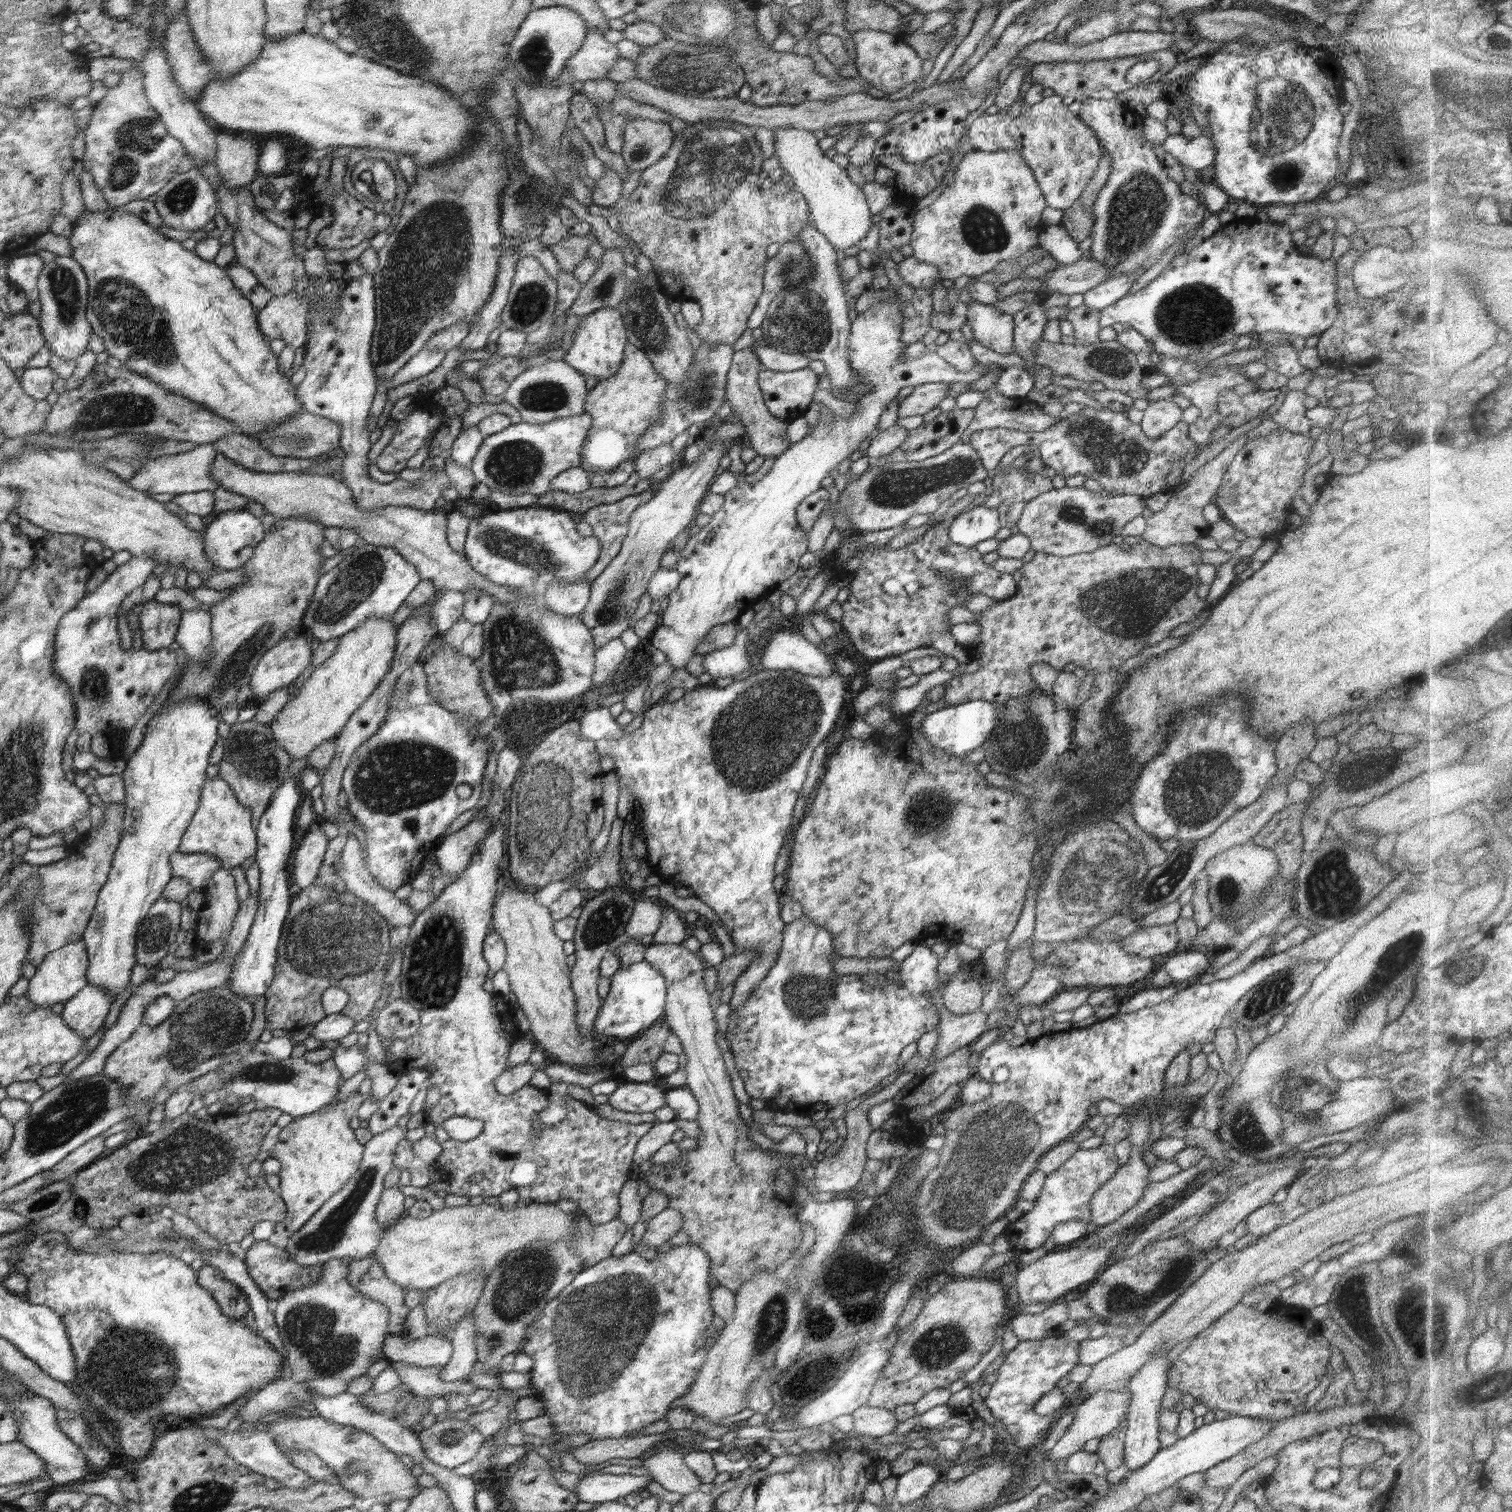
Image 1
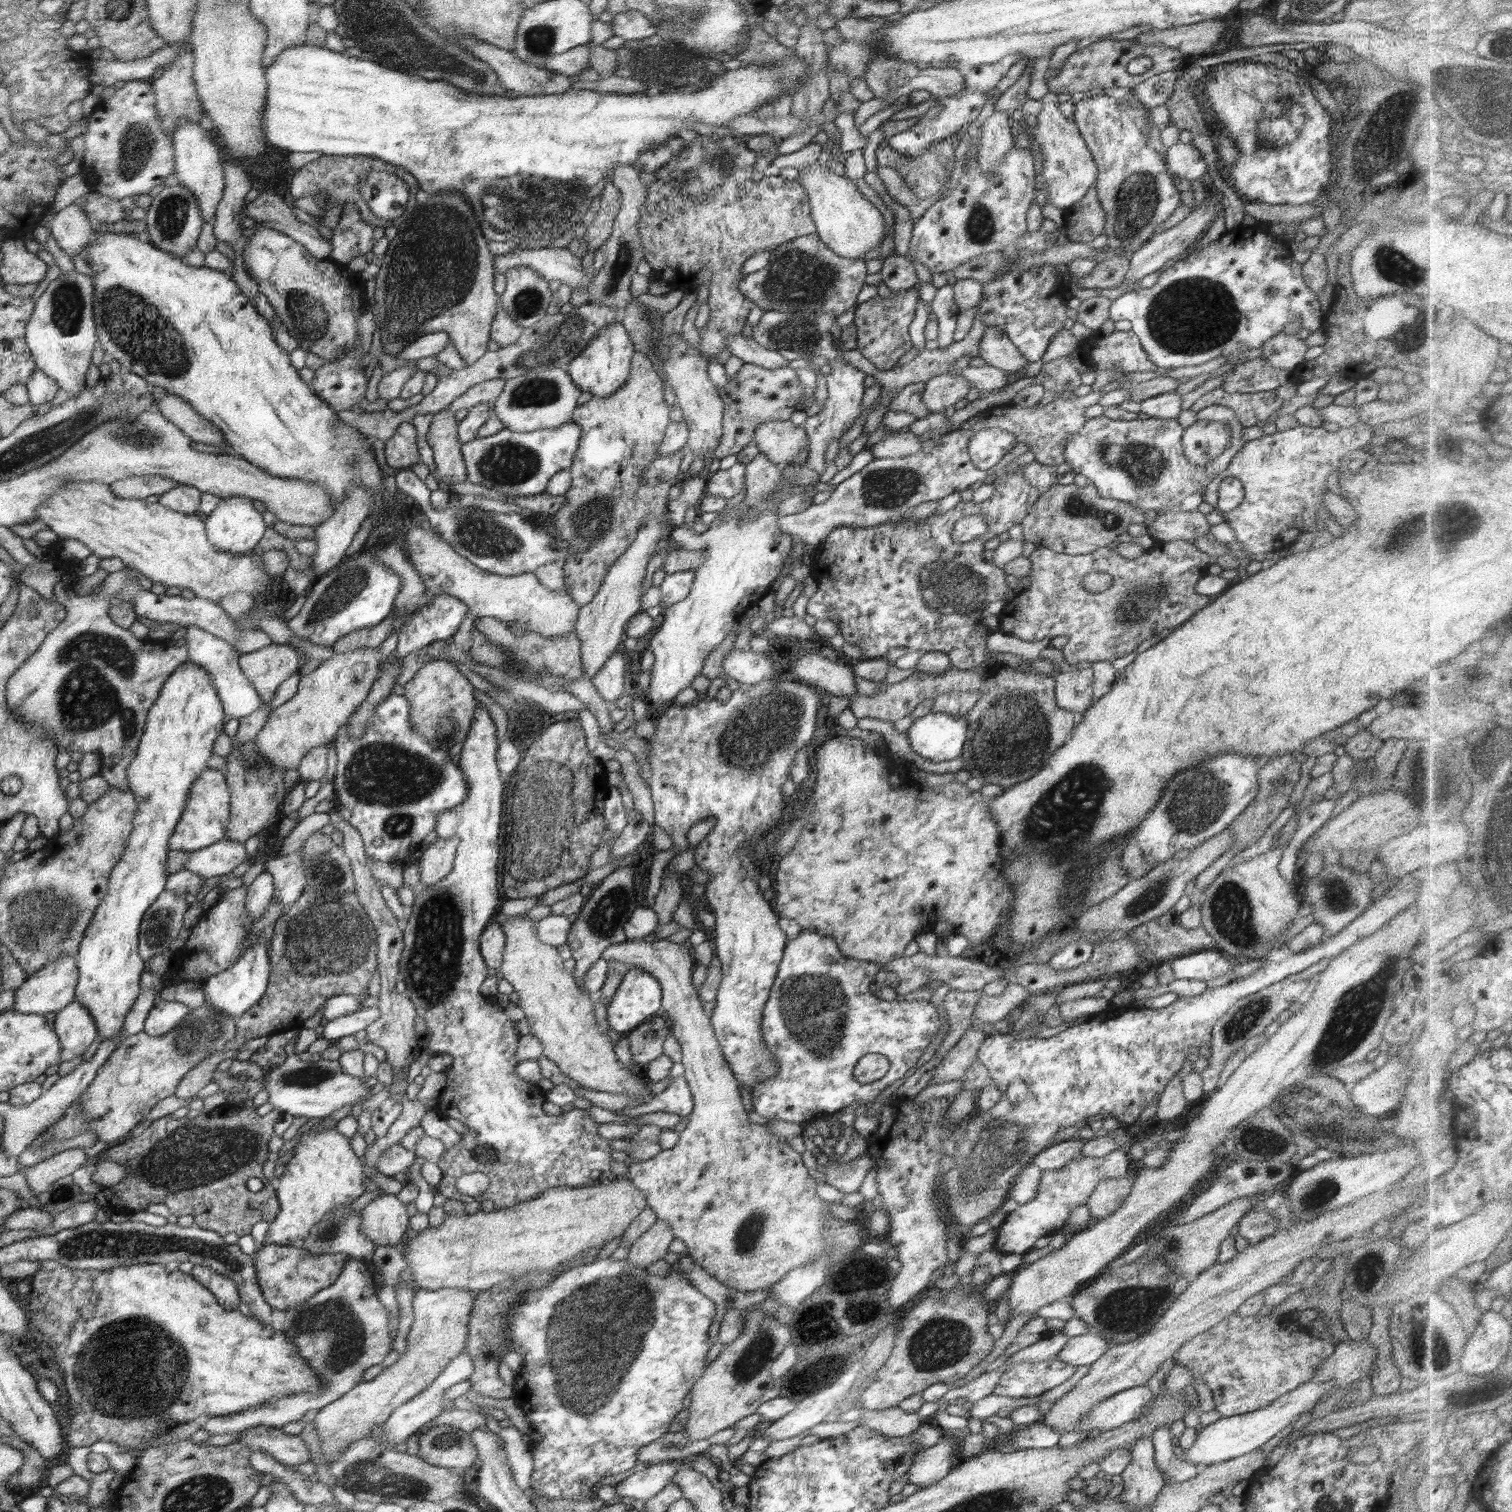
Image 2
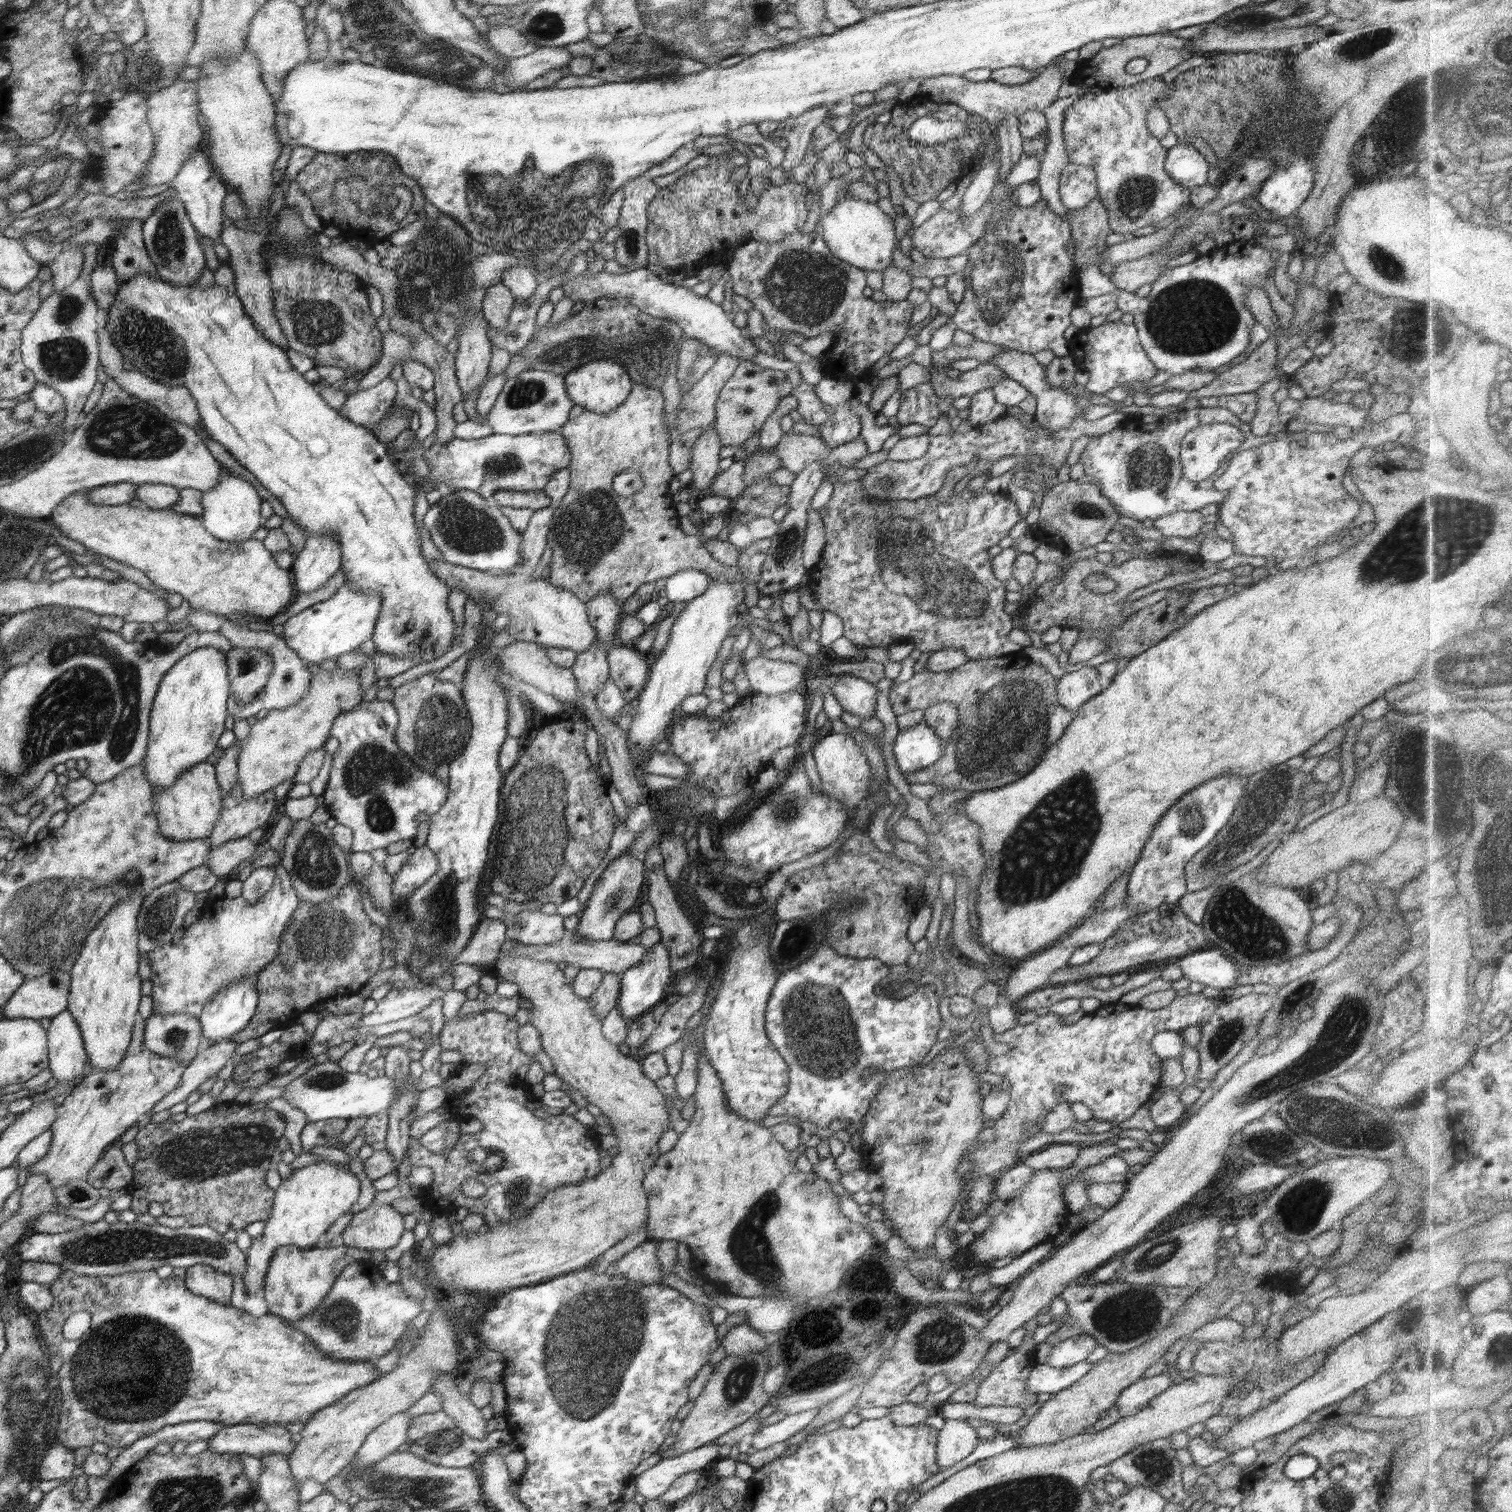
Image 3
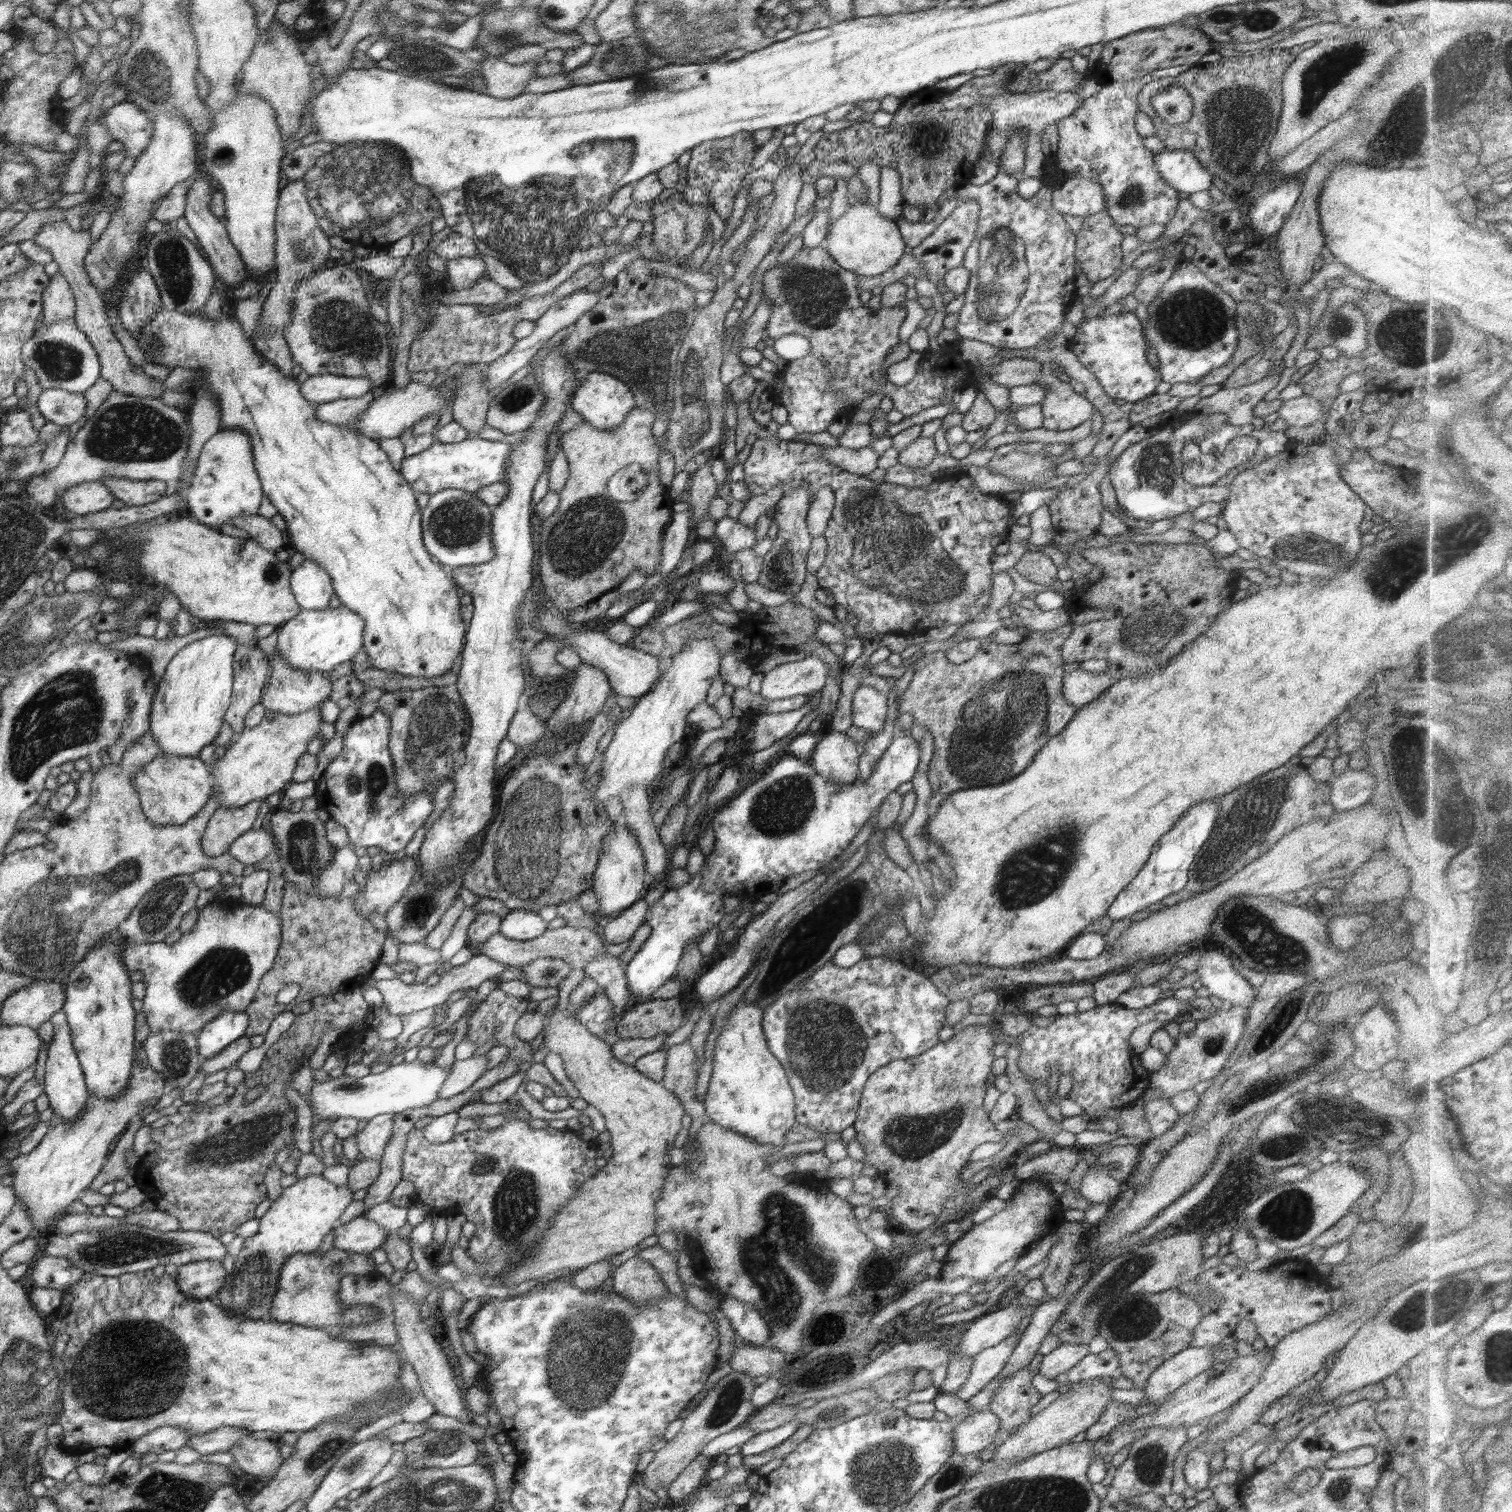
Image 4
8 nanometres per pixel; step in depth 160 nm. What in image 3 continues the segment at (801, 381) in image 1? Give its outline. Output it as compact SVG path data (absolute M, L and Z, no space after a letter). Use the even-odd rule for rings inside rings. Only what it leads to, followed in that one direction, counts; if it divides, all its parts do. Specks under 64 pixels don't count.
M749 360L741 361L719 392L715 404L714 423L722 447L738 449L755 433L760 432L763 422L776 410L781 401L778 385L786 378L786 373L782 370L764 368Z

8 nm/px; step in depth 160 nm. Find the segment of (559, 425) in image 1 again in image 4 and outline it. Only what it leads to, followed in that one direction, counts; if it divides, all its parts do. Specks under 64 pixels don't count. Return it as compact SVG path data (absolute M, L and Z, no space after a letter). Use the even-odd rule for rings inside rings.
M481 438L466 439L455 444L434 442L430 448L410 458L405 458L399 472L406 477L410 487L418 493L437 494L448 489L474 493L498 482L506 482L506 462L514 446Z

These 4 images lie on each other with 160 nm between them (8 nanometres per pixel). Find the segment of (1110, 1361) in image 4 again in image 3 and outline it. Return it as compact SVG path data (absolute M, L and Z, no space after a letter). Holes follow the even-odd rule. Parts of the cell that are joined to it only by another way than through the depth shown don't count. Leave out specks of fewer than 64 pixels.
M1083 1360L1064 1368L1052 1368L1048 1364L1036 1364L1030 1371L1026 1390L1041 1398L1056 1395L1069 1388L1092 1370L1094 1364Z

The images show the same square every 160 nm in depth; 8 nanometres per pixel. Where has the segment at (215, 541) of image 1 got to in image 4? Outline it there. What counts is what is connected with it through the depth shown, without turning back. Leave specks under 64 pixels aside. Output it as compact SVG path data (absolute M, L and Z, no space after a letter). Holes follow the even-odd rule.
M222 428L206 442L197 459L191 486L185 494L186 513L196 521L218 530L223 524L231 524L235 518L256 516L258 504L265 494L260 482L248 433L236 428Z

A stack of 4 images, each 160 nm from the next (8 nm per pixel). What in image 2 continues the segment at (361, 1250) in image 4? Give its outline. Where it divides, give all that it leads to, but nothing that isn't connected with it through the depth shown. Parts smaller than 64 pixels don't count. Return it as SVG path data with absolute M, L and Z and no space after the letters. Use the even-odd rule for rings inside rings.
M384 1193L361 1210L361 1233L377 1246L400 1247L410 1233L406 1208L396 1195Z

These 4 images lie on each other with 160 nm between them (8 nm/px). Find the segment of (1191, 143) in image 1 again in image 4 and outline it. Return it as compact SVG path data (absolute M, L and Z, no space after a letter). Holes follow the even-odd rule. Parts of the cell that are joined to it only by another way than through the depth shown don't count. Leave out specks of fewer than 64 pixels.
M1168 150L1153 154L1155 170L1172 188L1179 192L1202 192L1212 188L1212 175L1185 150Z

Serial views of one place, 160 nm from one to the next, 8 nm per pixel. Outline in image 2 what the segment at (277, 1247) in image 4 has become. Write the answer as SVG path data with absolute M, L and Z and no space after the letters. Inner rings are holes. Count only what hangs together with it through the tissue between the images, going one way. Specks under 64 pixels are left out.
M315 1126L304 1133L292 1148L292 1155L284 1158L286 1167L276 1185L281 1210L269 1224L265 1238L267 1244L292 1245L298 1240L306 1240L312 1228L324 1220L329 1212L355 1201L366 1190L362 1162L352 1152L349 1138L339 1133L336 1126L328 1126L317 1133L314 1130Z

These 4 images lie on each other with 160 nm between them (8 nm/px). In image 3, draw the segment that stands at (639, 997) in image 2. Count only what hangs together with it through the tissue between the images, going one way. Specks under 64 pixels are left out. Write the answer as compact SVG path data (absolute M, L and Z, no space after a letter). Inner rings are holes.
M660 941L650 948L650 956L646 956L646 960L642 960L642 964L626 970L621 976L621 988L616 1007L619 1008L627 1022L630 1022L639 1014L650 1010L656 1004L666 1000L666 987L670 983L670 978L674 976L674 973L670 970L668 948Z

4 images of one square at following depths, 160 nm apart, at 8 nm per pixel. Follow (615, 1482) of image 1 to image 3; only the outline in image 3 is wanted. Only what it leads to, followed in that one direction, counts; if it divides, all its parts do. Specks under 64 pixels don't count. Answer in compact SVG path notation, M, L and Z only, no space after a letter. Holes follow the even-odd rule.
M708 1444L673 1458L661 1459L656 1466L633 1478L632 1482L637 1486L638 1493L647 1500L656 1500L680 1476L704 1470L714 1459L720 1459L720 1446Z

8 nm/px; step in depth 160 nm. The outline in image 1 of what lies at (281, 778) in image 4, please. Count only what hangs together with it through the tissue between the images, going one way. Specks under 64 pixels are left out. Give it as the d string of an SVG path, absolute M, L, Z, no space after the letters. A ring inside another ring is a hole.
M373 616L362 626L341 636L337 649L326 655L324 662L296 689L284 709L269 724L277 745L294 760L300 760L312 754L322 743L334 740L388 674L397 643L397 630L392 616Z

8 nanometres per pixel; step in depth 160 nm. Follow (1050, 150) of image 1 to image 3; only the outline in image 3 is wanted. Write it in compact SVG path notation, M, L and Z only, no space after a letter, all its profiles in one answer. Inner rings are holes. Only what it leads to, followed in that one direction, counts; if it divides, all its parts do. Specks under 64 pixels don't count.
M1069 162L1061 172L1059 193L1069 211L1086 208L1099 196L1094 169Z

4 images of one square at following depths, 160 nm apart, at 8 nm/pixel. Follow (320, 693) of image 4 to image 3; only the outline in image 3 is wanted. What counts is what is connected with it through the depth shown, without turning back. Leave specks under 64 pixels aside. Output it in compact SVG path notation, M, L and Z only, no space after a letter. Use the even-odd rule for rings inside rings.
M191 610L186 616L184 622L186 625L192 625L198 628L200 632L219 632L225 636L234 648L259 648L263 649L270 656L274 657L274 676L272 684L262 688L259 696L253 696L245 704L237 702L237 695L231 696L228 709L234 719L247 719L251 716L261 716L270 711L288 708L302 700L303 696L308 694L312 673L308 671L307 662L304 662L295 650L292 650L286 641L280 636L270 631L254 631L238 627L221 614L206 612L205 610Z

